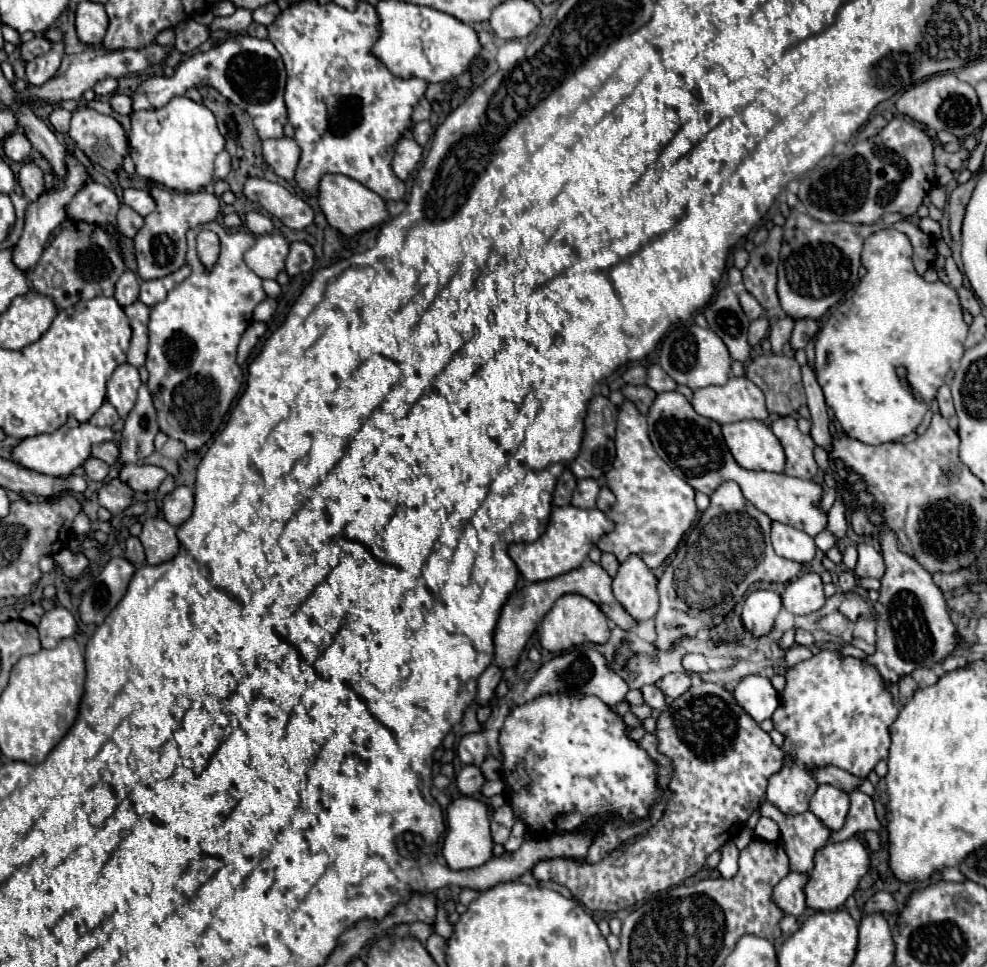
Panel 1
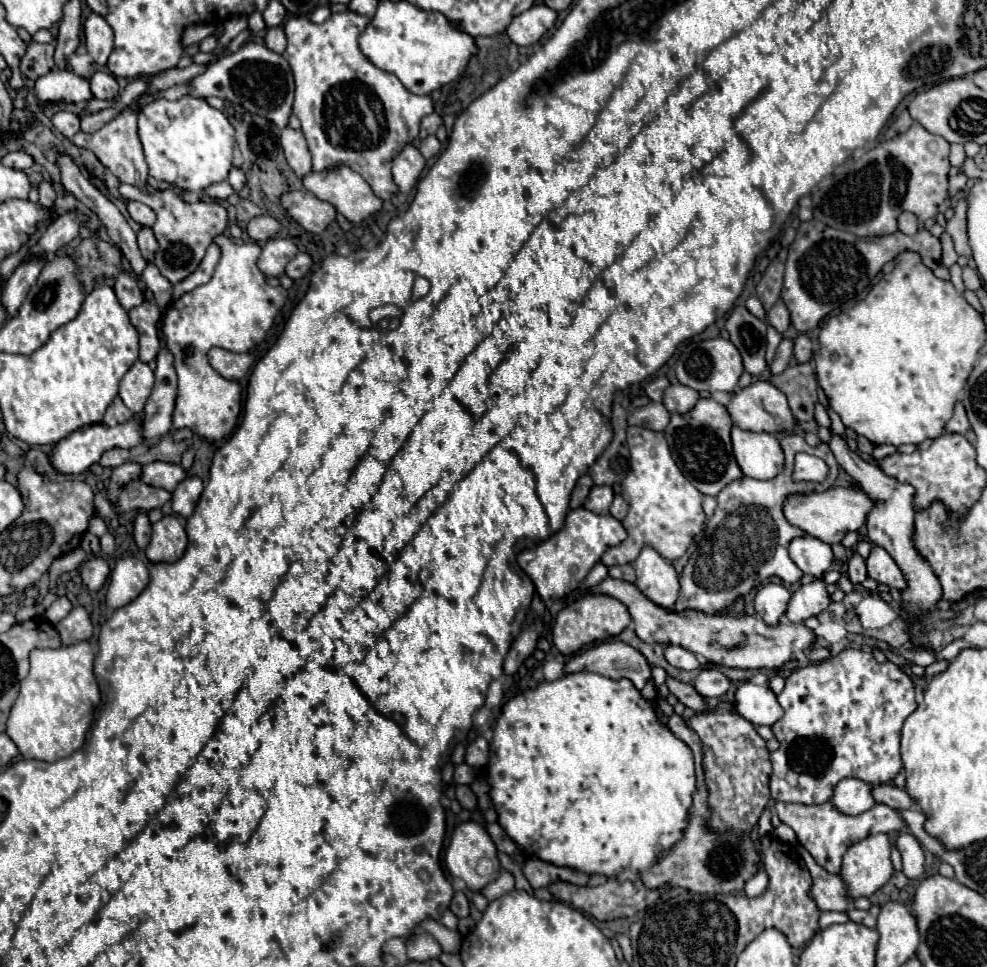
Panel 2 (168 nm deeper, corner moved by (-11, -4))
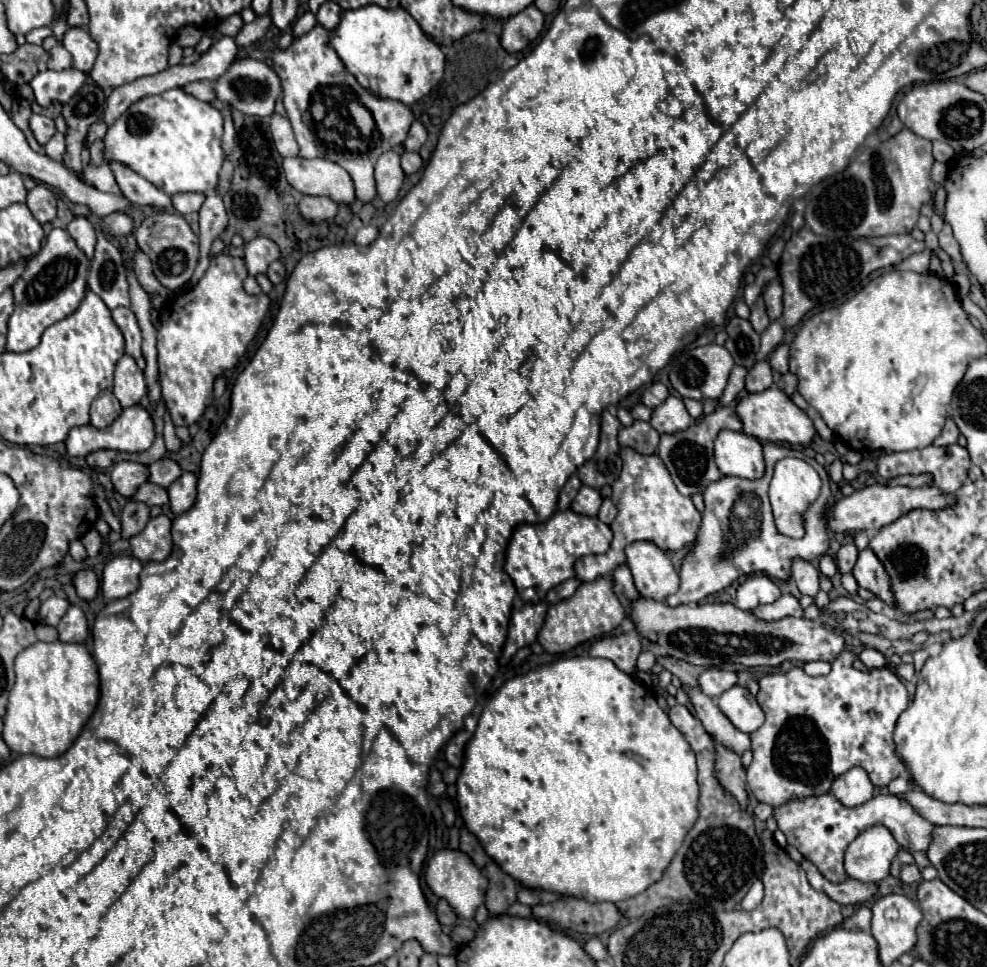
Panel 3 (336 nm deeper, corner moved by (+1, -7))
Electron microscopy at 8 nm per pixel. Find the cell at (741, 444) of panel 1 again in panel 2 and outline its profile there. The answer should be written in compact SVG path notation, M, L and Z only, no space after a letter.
M738 426L732 428L734 458L744 476L770 480L784 468L784 454L778 440L768 432L746 432Z

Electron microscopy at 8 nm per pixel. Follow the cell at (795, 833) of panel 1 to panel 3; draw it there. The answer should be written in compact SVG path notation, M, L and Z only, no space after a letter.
M826 793L820 797L796 799L780 807L774 807L772 817L778 823L778 829L786 835L788 845L796 847L804 855L804 859L812 861L818 867L818 871L832 883L840 883L846 879L842 857L844 857L846 847L862 831L874 825L884 825L894 835L900 847L910 849L910 851L926 851L930 843L930 831L934 827L932 823L916 815L916 811L912 811L912 807L908 807L908 803L900 801L896 795L876 795L868 803L848 809L836 803L836 799L830 793Z

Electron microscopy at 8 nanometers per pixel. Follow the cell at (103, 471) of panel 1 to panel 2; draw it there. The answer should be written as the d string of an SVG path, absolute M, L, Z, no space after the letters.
M126 462L118 468L114 468L114 472L112 472L112 480L118 482L120 486L124 486L132 480L138 480L140 476L142 476L142 464L138 464L138 462Z

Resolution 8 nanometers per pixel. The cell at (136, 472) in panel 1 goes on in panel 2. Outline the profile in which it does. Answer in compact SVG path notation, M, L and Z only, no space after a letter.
M152 462L144 466L142 480L150 486L160 486L172 492L180 480L186 478L186 472L180 464L170 464L170 462Z

